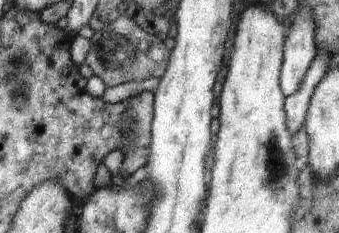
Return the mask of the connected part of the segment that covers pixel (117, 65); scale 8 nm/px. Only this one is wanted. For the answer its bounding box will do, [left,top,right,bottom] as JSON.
[85,16,171,87]

